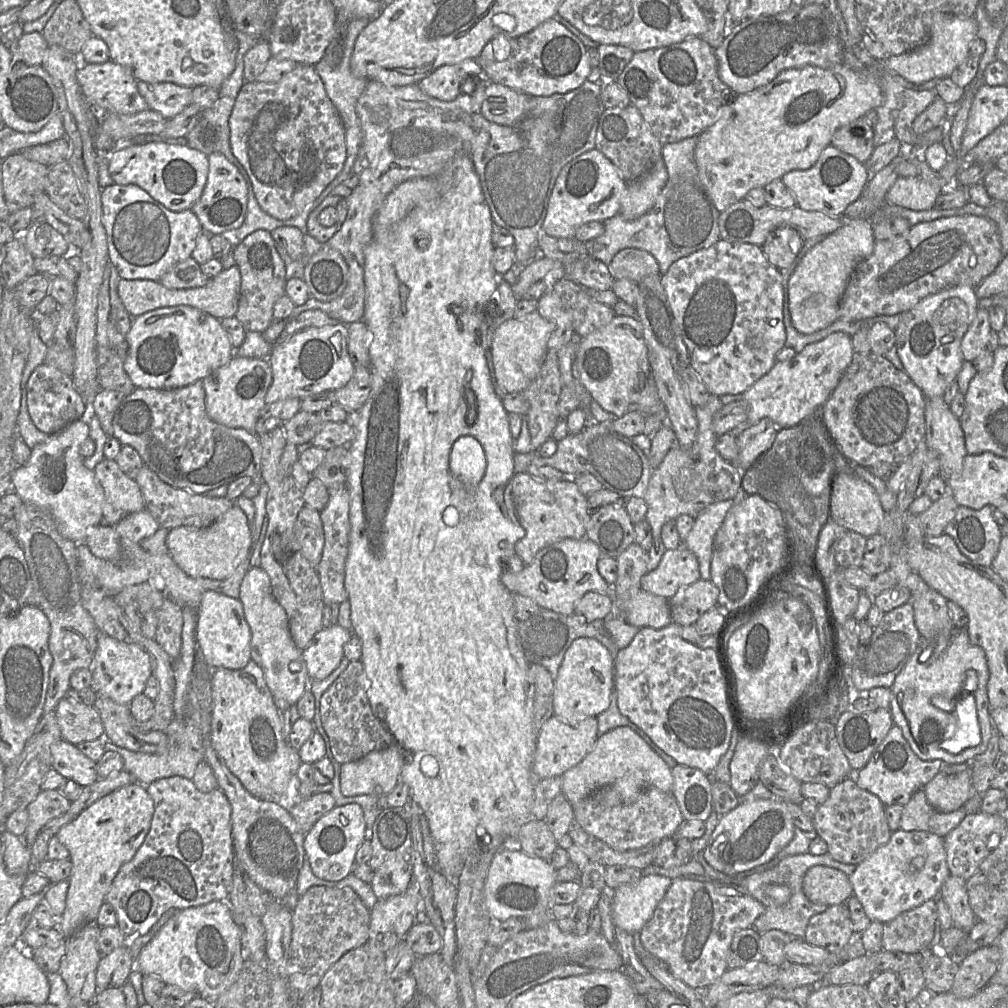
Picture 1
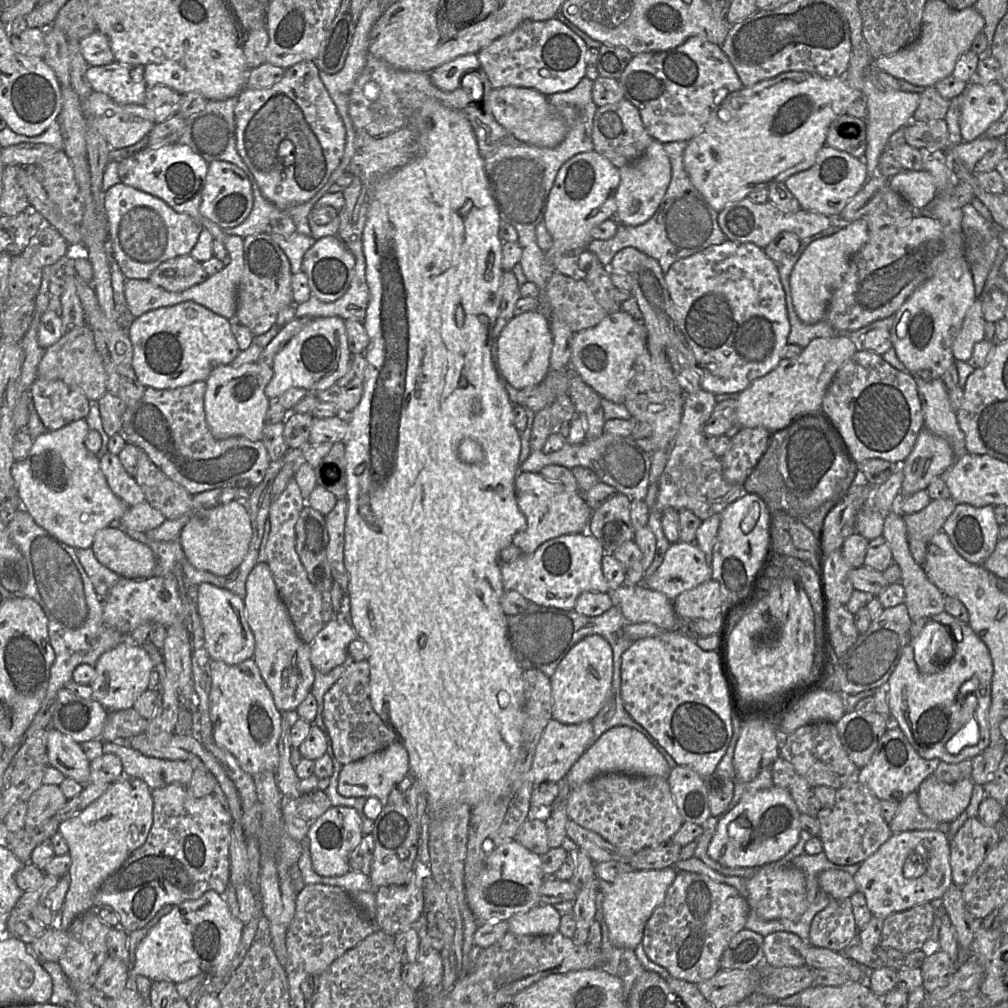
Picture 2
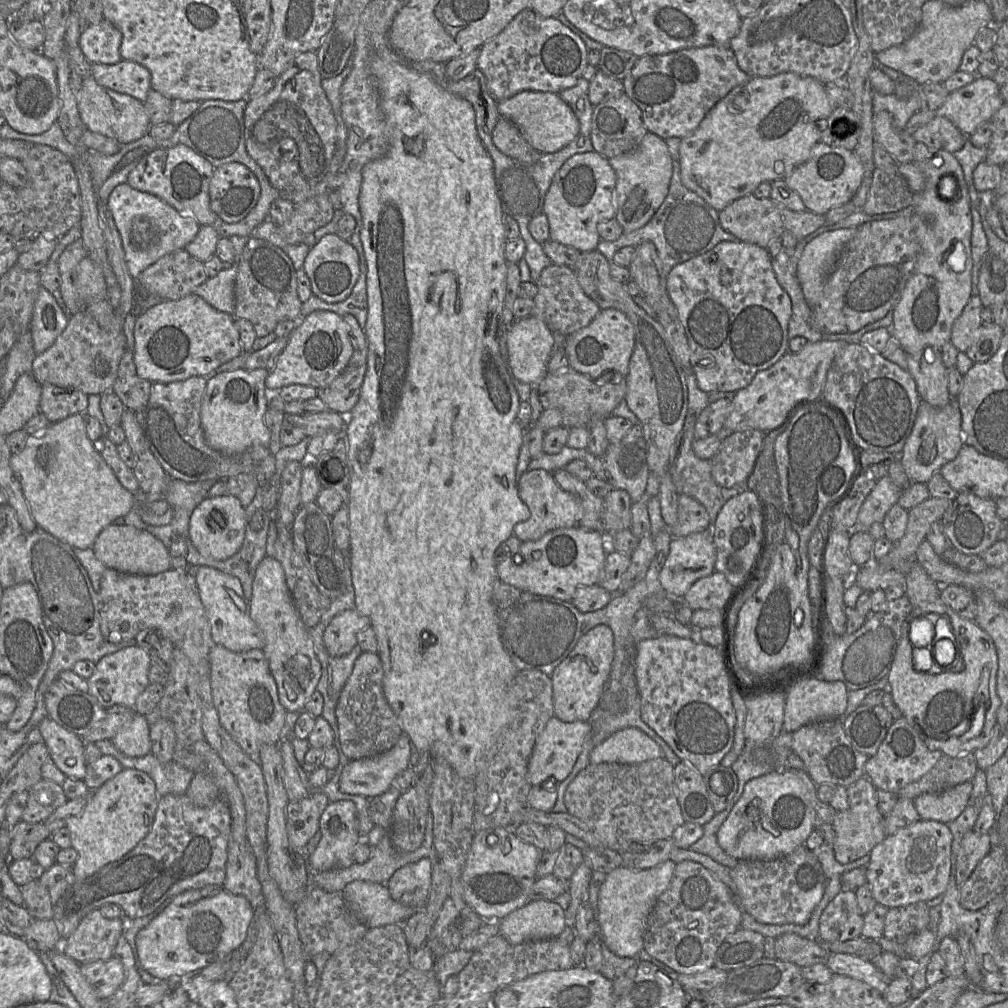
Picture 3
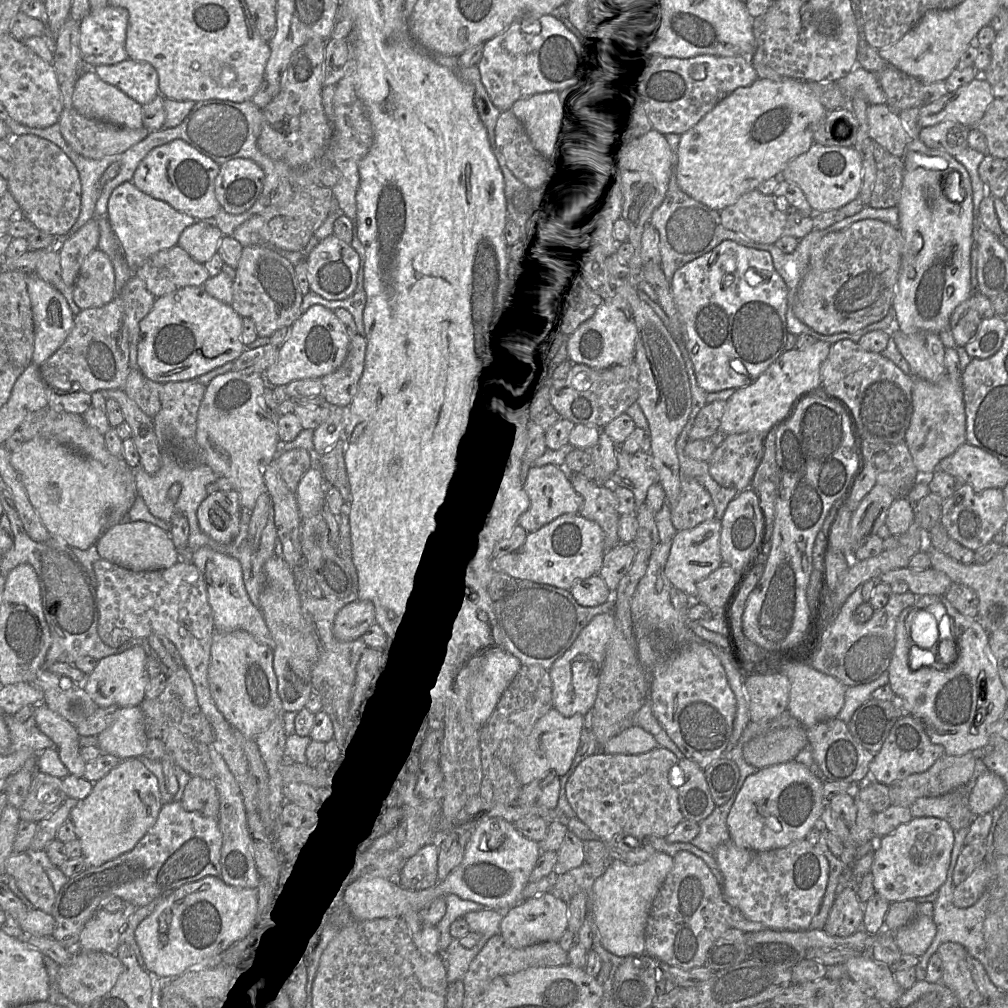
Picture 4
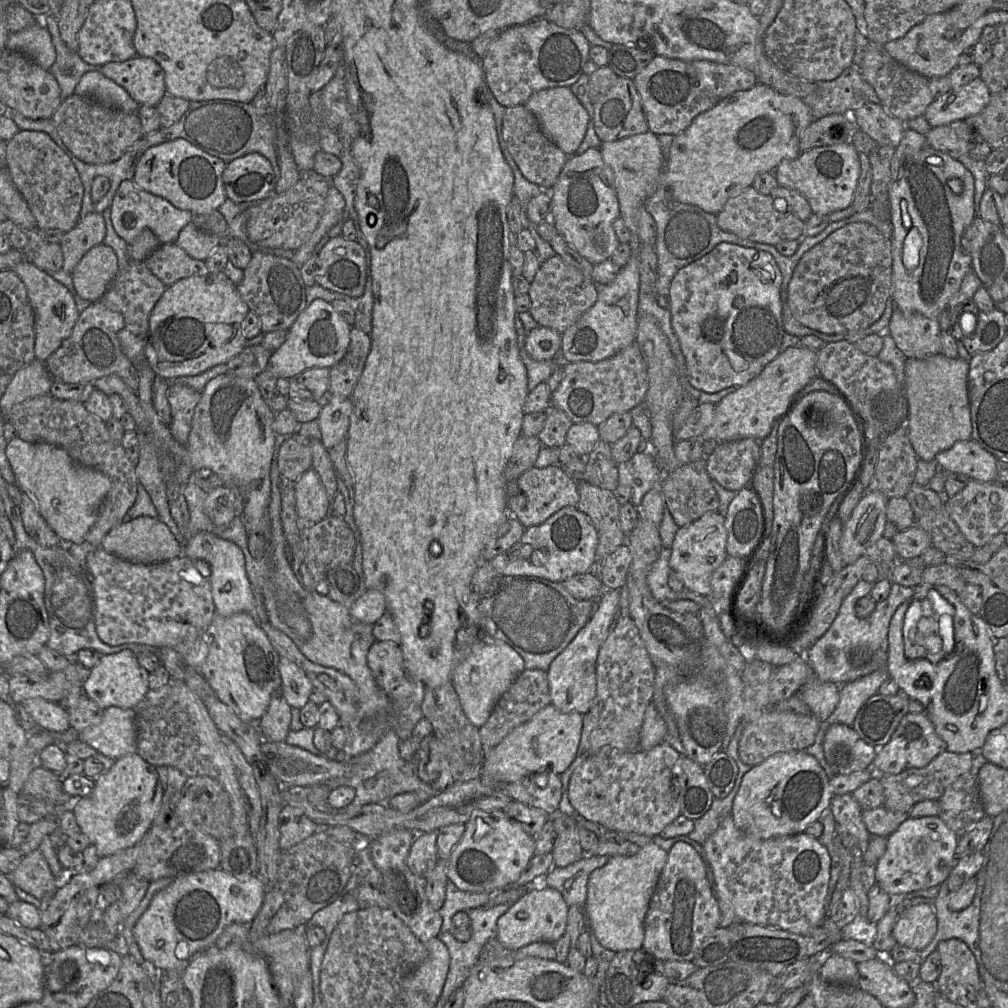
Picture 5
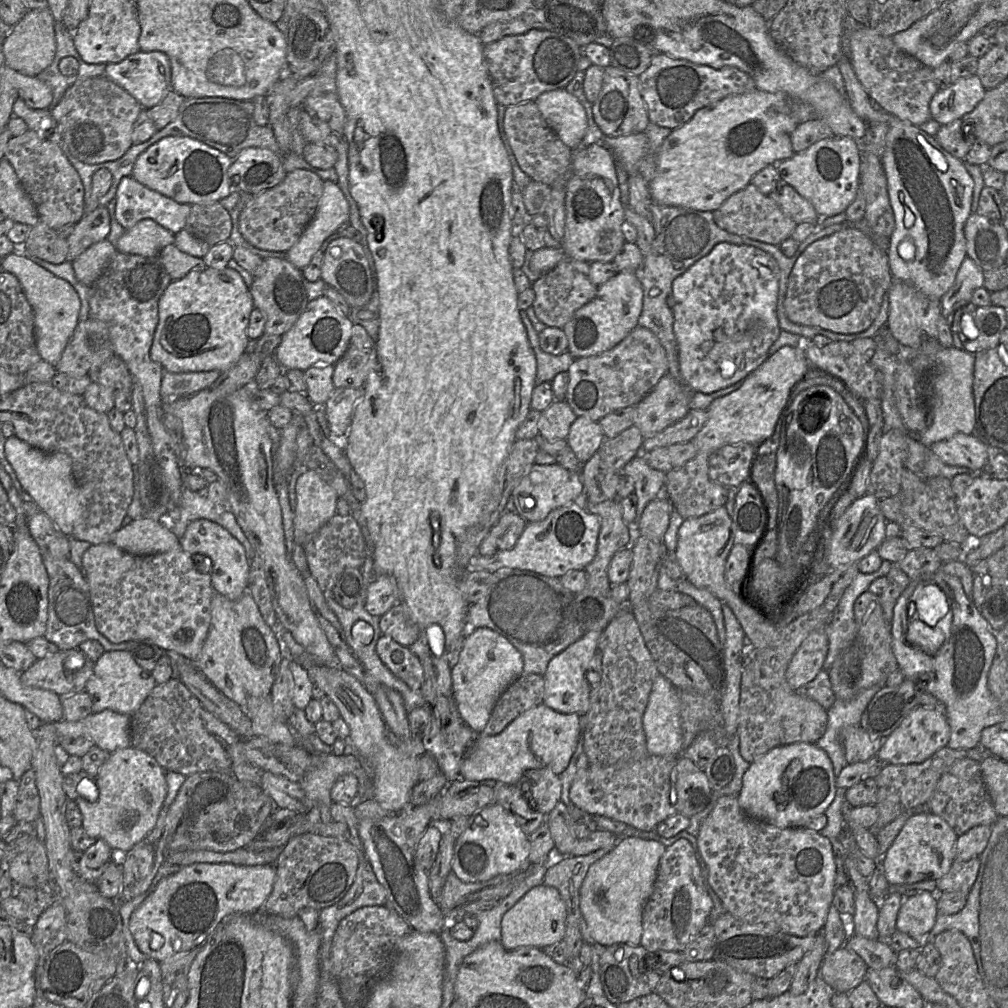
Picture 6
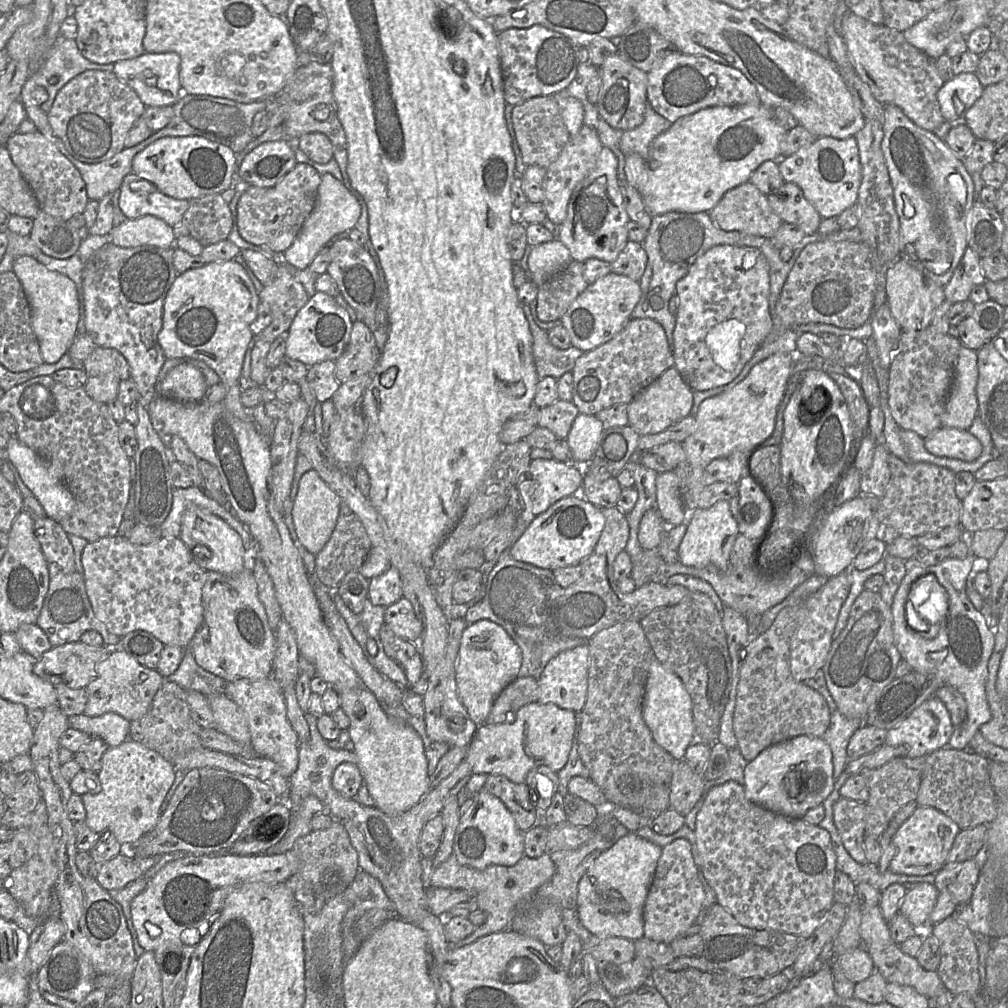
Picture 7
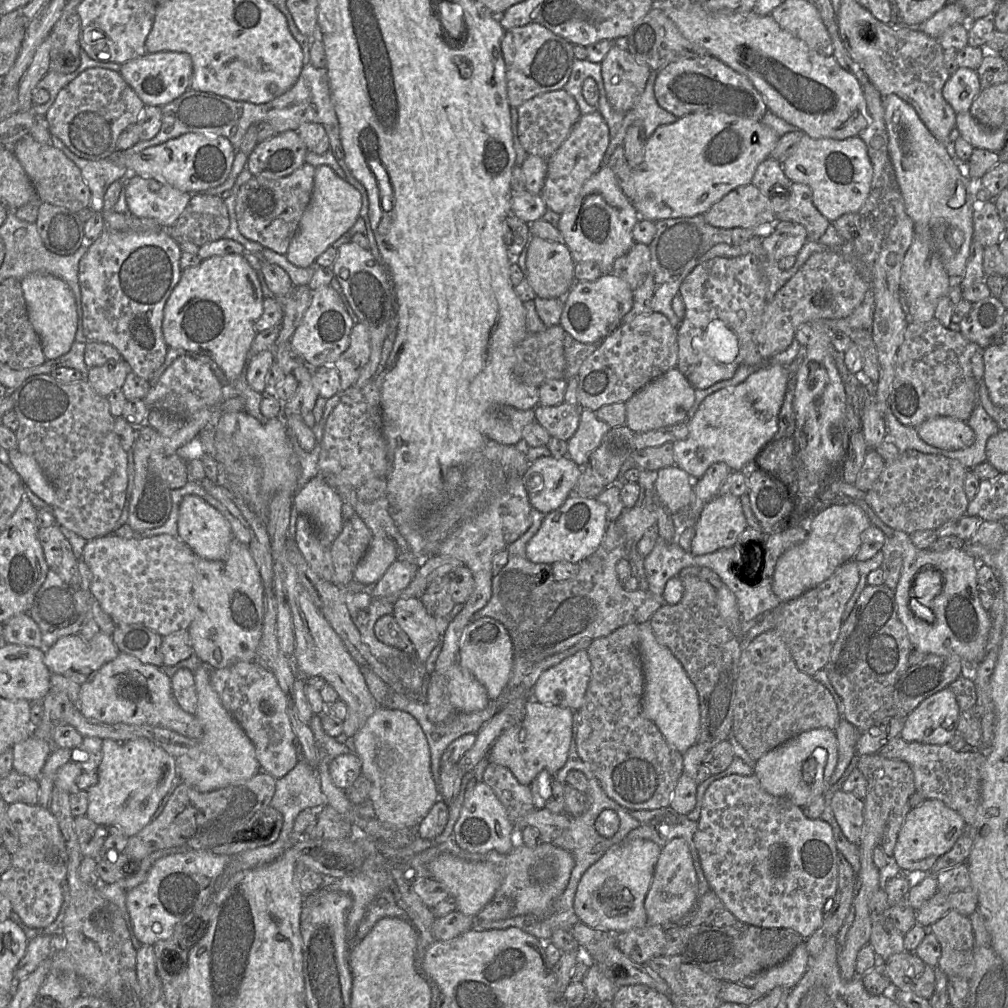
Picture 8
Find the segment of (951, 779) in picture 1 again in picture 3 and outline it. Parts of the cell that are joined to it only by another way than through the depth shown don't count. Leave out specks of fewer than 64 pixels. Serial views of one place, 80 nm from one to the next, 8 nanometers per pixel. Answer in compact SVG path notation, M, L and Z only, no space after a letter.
M967 781L939 793L921 794L913 800L915 809L923 820L949 824L965 810L972 788Z

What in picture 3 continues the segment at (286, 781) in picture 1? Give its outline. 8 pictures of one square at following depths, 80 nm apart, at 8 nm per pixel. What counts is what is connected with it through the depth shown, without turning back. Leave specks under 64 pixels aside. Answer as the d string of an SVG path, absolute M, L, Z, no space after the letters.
M213 644L209 652L210 686L219 722L249 756L258 759L263 745L282 739L285 709L279 703L275 681L262 649L233 652Z

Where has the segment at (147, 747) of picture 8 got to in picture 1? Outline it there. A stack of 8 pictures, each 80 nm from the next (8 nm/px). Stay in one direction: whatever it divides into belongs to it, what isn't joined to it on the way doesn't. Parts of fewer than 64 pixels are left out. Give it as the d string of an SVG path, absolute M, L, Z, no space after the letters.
M132 783L100 798L59 829L56 836L68 849L71 861L66 907L56 925L65 938L96 921L119 869L134 857L143 844L153 814L154 804L146 786Z

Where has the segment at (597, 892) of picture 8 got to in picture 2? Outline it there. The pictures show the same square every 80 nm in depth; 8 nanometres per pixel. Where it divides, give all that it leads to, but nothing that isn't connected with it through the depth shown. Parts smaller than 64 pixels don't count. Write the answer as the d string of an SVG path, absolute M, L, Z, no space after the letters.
M672 867L653 870L632 870L620 874L610 884L603 901L603 913L609 930L609 939L617 947L634 950L643 938L644 928L654 910L665 899L677 871Z

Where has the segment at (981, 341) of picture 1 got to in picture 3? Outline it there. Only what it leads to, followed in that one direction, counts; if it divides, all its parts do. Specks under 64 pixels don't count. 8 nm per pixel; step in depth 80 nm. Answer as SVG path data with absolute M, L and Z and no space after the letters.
M972 295L967 305L952 326L950 341L959 352L966 352L974 343L982 326L983 305L980 295Z

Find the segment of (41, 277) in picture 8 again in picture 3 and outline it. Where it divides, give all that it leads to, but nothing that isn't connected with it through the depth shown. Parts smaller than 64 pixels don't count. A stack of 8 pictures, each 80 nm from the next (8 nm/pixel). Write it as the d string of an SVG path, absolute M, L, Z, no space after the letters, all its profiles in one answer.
M44 287L39 288L30 322L33 348L37 355L53 345L65 330L69 316L60 308L51 292Z

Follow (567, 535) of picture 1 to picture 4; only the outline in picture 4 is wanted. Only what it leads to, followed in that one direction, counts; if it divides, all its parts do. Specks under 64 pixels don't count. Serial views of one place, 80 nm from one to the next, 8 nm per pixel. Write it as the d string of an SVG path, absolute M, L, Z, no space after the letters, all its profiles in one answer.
M530 467L521 479L521 486L530 500L530 507L518 518L517 523L528 533L541 529L561 515L579 514L583 506L583 498L575 491L570 475L563 467Z

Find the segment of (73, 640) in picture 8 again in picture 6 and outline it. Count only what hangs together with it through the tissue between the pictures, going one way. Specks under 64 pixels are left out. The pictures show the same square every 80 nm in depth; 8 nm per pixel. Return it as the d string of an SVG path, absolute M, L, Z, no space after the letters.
M79 648L58 650L37 659L20 679L28 687L50 690L60 697L85 690L94 663Z

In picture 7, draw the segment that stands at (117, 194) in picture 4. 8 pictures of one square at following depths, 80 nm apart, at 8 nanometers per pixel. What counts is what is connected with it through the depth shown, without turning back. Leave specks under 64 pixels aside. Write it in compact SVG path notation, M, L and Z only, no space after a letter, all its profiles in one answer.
M130 173L126 175L119 188L118 205L126 219L132 220L145 215L152 215L163 220L170 227L176 226L189 207L189 201L176 199L160 191L143 193L133 191L131 184L145 180Z

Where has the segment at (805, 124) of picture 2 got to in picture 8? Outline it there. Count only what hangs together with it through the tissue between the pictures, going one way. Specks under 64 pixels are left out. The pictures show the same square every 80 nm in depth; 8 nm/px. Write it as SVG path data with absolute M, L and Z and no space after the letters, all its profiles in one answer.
M717 111L694 112L678 118L673 123L660 125L645 141L642 162L632 169L632 177L635 186L635 197L631 203L639 213L640 218L649 221L658 221L669 218L693 217L704 214L710 209L710 207L717 203L731 190L739 186L751 184L751 180L756 168L761 162L769 158L770 153L774 149L779 138L780 137L772 129L764 125L761 121Z

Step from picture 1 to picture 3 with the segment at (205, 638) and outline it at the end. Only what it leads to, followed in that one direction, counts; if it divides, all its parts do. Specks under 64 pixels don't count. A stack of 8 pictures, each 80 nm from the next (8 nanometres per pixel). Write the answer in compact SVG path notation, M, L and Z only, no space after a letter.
M190 566L187 571L195 577L201 603L204 607L214 644L233 652L262 649L264 634L249 615L248 601L244 597L238 578L209 566Z

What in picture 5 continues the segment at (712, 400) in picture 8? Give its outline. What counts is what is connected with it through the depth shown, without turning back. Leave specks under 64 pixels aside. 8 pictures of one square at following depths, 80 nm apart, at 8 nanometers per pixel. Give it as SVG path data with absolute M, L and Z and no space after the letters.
M802 346L789 347L780 352L759 375L716 404L714 420L700 438L719 442L765 439L774 421L783 418L791 403L798 399L798 393L818 375L816 358L815 350Z

